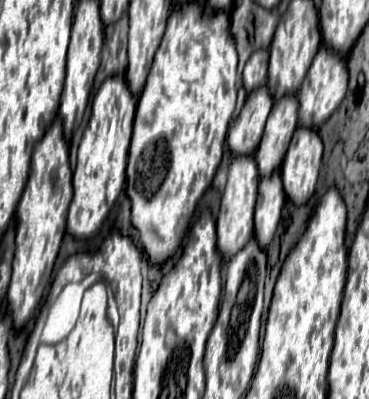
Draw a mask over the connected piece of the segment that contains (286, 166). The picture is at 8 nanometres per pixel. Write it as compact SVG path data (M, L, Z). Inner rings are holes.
M297 126L285 160L281 164L281 180L285 194L297 206L305 204L315 192L323 144L313 128Z

